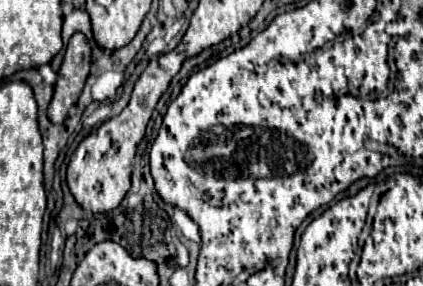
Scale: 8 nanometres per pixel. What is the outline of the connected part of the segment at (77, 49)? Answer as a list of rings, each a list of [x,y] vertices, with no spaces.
[[[74,33],[68,41],[62,67],[58,71],[58,81],[54,85],[54,97],[48,107],[48,119],[56,125],[64,123],[68,109],[78,101],[86,77],[92,65],[92,49],[84,33]]]

